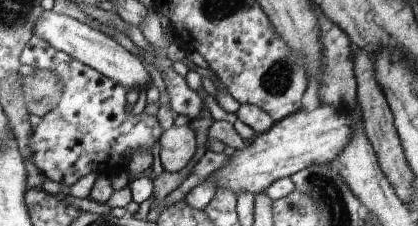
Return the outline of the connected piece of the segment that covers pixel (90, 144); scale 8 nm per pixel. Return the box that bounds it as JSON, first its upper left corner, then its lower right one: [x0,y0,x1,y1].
[20,35,163,186]

